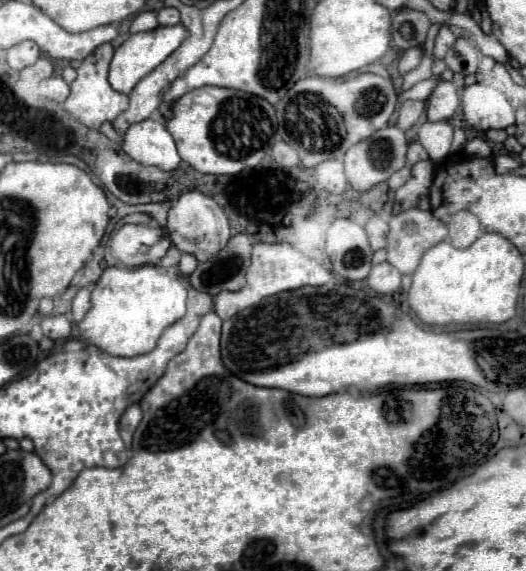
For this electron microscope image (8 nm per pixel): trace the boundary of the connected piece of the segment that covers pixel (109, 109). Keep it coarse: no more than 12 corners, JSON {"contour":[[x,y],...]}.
{"contour":[[113,44],[77,68],[63,108],[87,128],[113,122],[127,94],[109,86]]}

